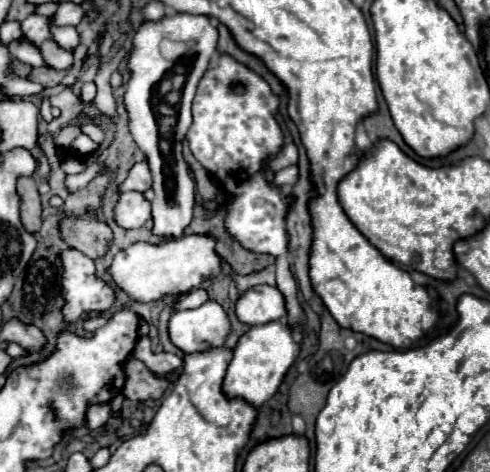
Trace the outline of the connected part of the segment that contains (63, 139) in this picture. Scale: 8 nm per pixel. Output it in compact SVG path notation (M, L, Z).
M68 125L68 127L64 127L64 129L58 133L58 139L56 139L56 143L58 143L60 147L68 149L68 147L72 145L72 141L74 141L78 135L82 135L82 129L80 129L80 125Z

